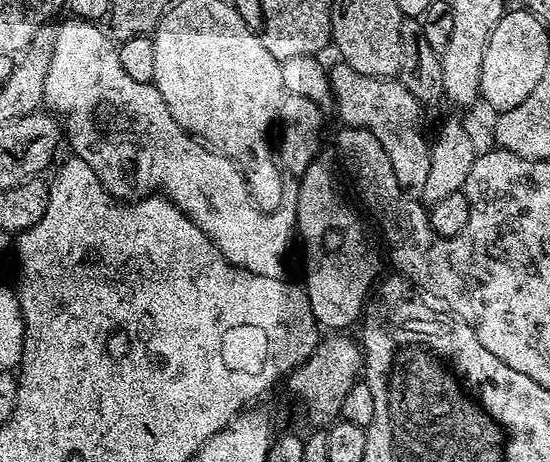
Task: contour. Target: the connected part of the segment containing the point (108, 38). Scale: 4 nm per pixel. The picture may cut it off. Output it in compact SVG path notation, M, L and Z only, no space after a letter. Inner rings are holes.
M74 16L68 17L68 22L55 26L55 39L51 54L47 57L47 70L43 74L43 101L48 111L54 112L65 123L65 138L71 141L70 153L74 157L85 160L89 168L103 172L107 166L107 174L115 178L119 174L119 146L111 142L111 138L95 126L95 109L98 106L112 106L121 117L127 118L123 126L127 131L123 134L123 142L127 145L127 154L133 161L139 162L132 172L131 178L139 192L161 192L162 197L169 199L173 205L201 232L211 238L211 243L237 267L253 272L254 275L279 279L286 275L285 260L291 241L296 241L297 227L297 196L299 195L298 181L291 180L283 187L283 195L279 207L275 210L260 210L251 198L247 181L236 166L235 161L218 154L209 146L204 146L199 139L193 137L177 120L173 120L173 112L169 112L169 104L157 92L154 82L140 84L126 74L121 68L119 47L113 41L112 35L102 25L94 22L84 22Z

